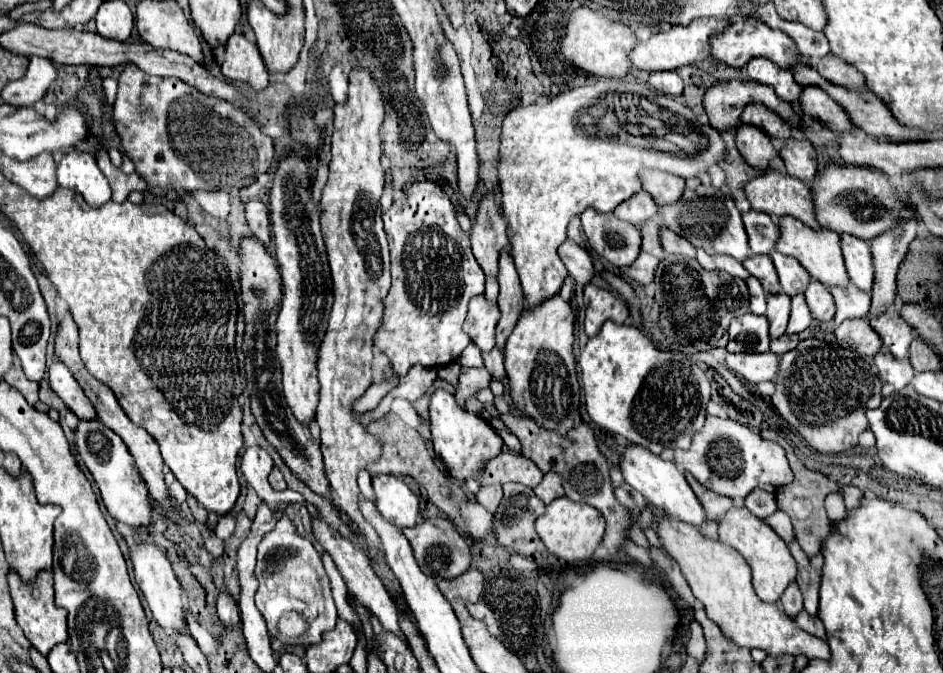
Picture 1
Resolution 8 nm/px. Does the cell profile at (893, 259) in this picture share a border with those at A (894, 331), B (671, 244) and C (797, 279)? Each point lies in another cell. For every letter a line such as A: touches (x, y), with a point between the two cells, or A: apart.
A: touches (880, 312)
B: apart
C: apart

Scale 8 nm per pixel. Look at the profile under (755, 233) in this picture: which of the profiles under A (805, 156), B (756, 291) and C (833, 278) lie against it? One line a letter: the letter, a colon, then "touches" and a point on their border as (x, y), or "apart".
A: apart
B: apart
C: touches (778, 234)

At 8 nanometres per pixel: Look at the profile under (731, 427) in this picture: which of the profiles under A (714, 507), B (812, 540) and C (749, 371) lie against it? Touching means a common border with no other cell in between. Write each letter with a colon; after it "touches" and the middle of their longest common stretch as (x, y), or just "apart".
A: touches (708, 488)
B: touches (785, 456)
C: apart

